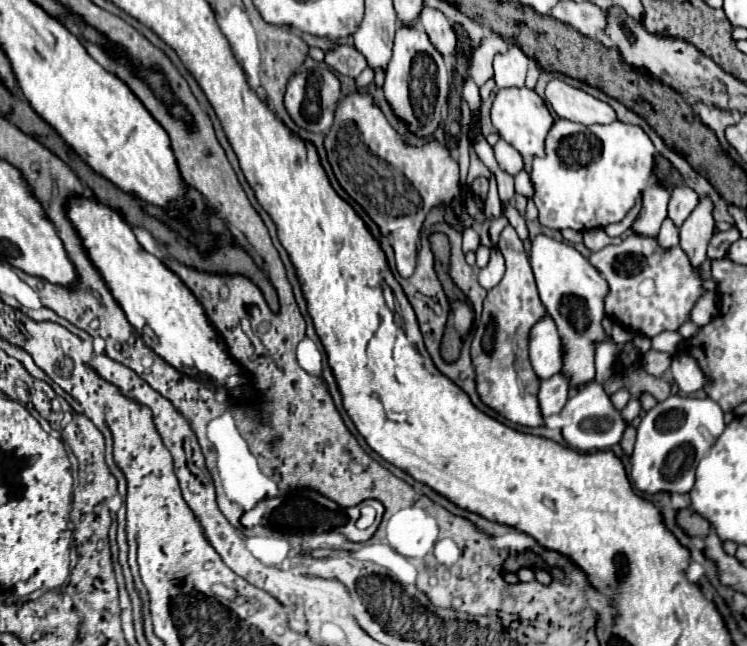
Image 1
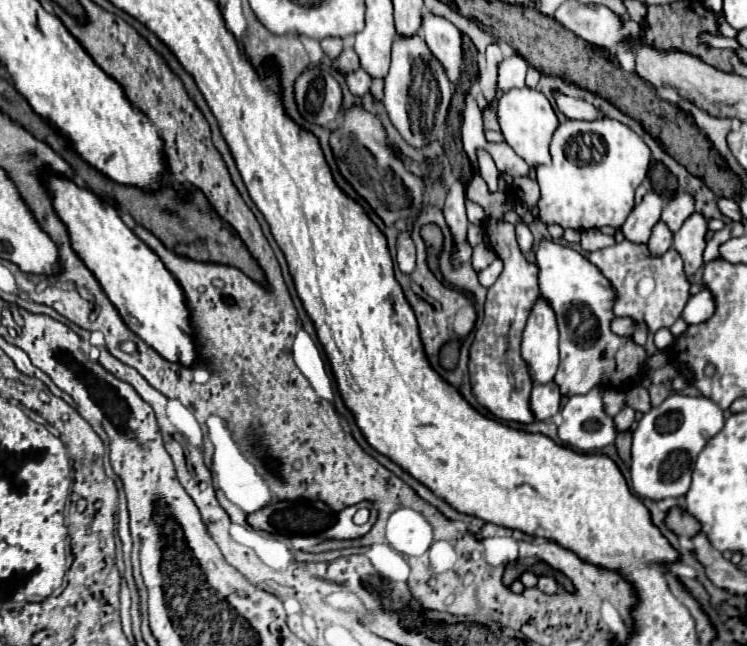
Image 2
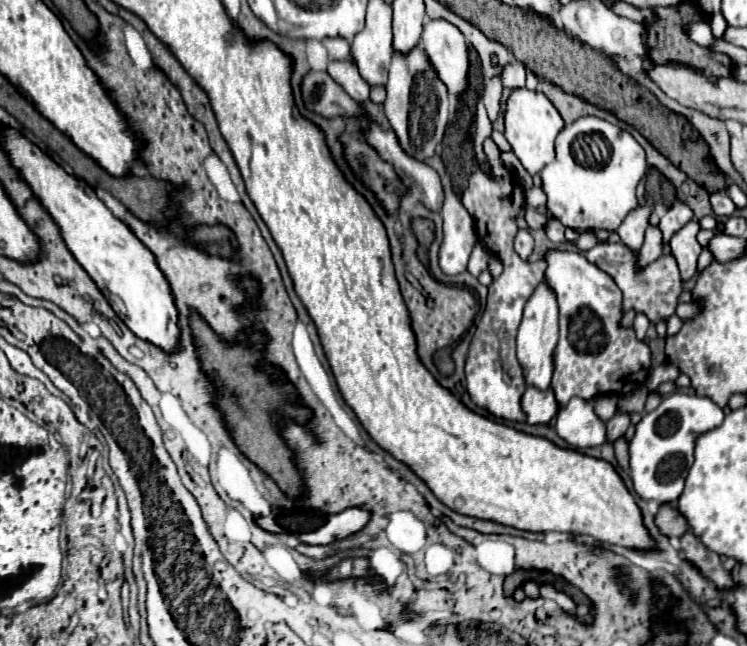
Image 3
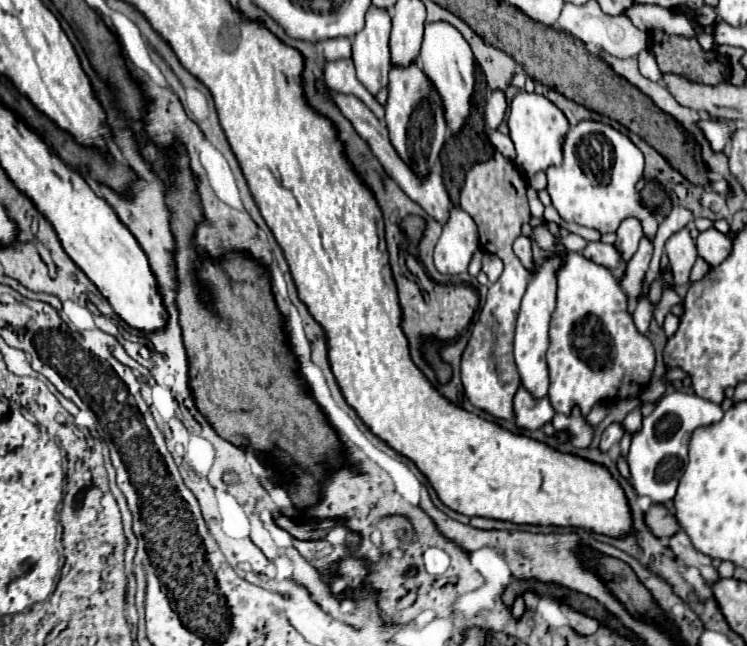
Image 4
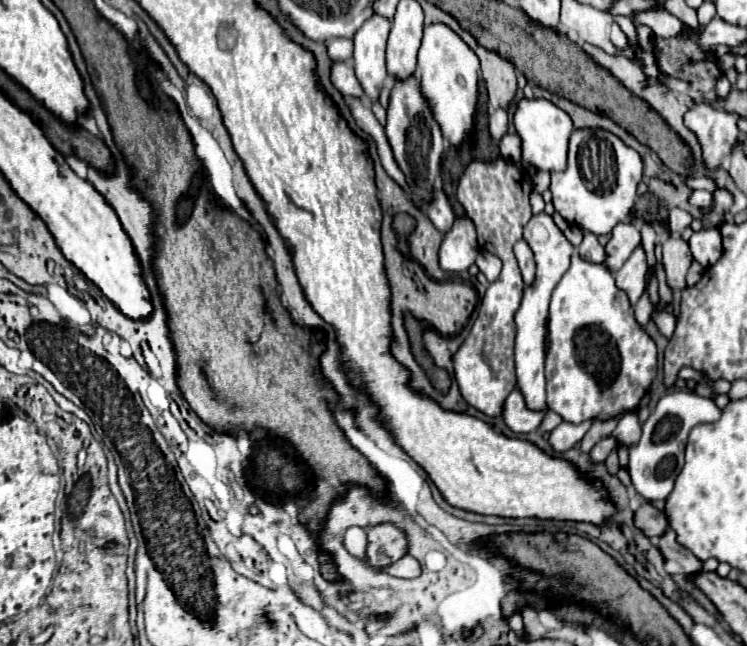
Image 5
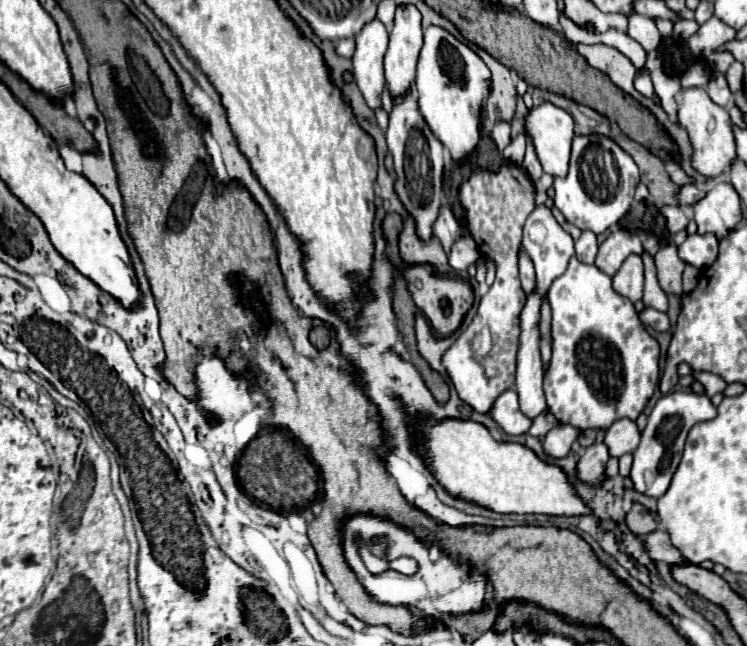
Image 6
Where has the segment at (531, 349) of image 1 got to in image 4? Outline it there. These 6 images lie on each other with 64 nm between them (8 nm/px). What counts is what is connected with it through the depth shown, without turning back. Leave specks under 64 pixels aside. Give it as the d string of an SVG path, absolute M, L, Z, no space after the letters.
M542 222L538 226L524 224L522 228L524 236L528 236L536 246L550 256L544 260L544 264L538 268L534 278L530 280L526 294L522 298L522 306L518 312L516 322L516 338L514 338L514 358L520 374L522 386L532 394L532 398L540 400L548 394L548 366L546 366L546 350L548 350L548 328L550 328L550 316L552 308L556 306L556 272L564 266L566 248L556 240L556 236L550 232L548 222Z

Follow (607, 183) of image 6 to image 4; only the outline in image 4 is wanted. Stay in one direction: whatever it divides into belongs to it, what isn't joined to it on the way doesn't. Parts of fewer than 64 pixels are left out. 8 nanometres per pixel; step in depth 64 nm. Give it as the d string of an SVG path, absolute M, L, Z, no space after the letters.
M584 120L568 130L564 142L564 162L562 166L548 168L546 190L564 222L574 222L606 234L616 232L622 220L636 216L642 222L644 236L652 240L658 229L658 217L652 208L640 203L636 184L642 178L642 170L644 156L628 140L628 136L608 124Z

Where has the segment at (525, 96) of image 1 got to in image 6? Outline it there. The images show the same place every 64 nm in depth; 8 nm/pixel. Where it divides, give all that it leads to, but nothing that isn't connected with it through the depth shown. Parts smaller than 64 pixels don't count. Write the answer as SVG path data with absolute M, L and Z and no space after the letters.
M554 104L532 108L526 118L526 132L532 136L538 160L546 174L564 178L568 172L574 122L568 112Z

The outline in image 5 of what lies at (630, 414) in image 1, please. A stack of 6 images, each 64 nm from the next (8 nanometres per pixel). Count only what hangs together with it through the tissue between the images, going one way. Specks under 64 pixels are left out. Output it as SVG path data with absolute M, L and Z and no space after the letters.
M610 436L610 438L604 438L604 440L600 440L592 450L590 450L590 460L594 462L594 464L600 464L600 462L604 462L606 460L606 456L610 454L610 450L614 450L616 448L616 442L614 442L614 438Z

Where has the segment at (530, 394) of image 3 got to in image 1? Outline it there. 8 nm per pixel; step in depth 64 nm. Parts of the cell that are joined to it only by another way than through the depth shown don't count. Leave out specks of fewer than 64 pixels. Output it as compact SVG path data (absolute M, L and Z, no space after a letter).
M556 374L548 380L542 380L540 390L538 390L540 414L544 418L552 416L552 414L558 414L568 400L568 390L570 390L568 376L564 376L564 374Z

